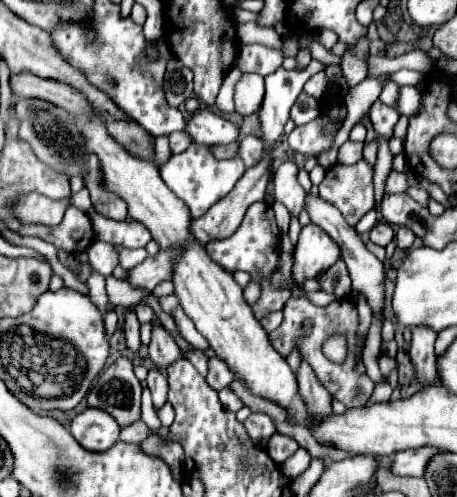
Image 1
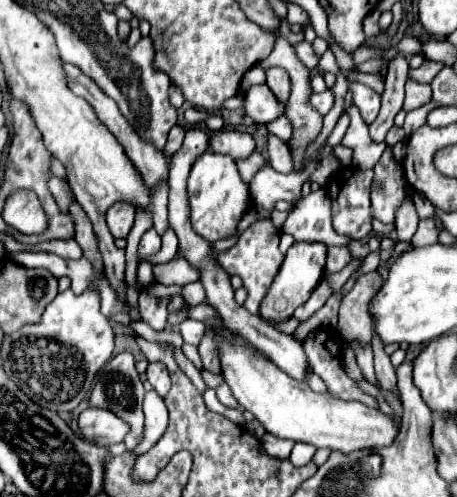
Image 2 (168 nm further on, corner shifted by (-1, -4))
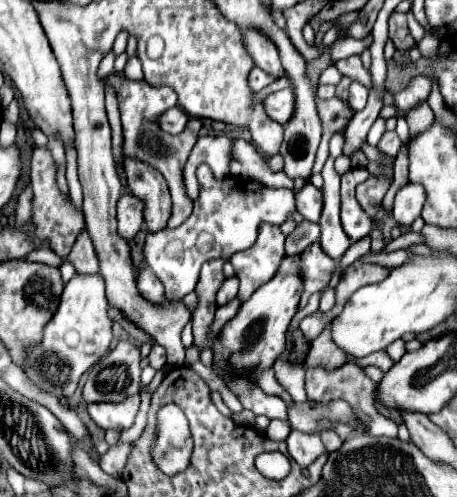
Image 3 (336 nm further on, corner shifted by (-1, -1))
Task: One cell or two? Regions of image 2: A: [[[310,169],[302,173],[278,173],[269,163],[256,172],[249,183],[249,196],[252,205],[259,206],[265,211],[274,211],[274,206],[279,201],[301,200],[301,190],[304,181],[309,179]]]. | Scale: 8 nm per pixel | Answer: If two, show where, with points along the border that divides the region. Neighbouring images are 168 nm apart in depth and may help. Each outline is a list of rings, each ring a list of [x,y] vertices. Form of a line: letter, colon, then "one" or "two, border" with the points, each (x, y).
A: one

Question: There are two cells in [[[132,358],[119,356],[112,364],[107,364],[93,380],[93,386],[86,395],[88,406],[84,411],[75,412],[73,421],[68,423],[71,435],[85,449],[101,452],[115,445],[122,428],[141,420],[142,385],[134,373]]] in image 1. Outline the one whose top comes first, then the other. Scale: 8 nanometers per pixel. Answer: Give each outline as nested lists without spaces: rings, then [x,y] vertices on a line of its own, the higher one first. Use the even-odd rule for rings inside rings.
[[[119,356],[112,364],[107,364],[93,380],[93,386],[86,395],[88,406],[107,411],[122,428],[141,420],[142,385],[134,373],[132,358]]]
[[[90,407],[73,413],[73,421],[68,423],[71,435],[85,449],[101,452],[115,445],[119,440],[122,427],[107,411]]]

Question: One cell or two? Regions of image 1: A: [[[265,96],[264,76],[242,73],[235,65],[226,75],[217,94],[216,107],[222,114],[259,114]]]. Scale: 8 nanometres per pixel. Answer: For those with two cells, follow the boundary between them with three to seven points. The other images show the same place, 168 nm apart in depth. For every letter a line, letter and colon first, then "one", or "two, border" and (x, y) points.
A: two, border (243, 73), (234, 86), (233, 101), (236, 111)

